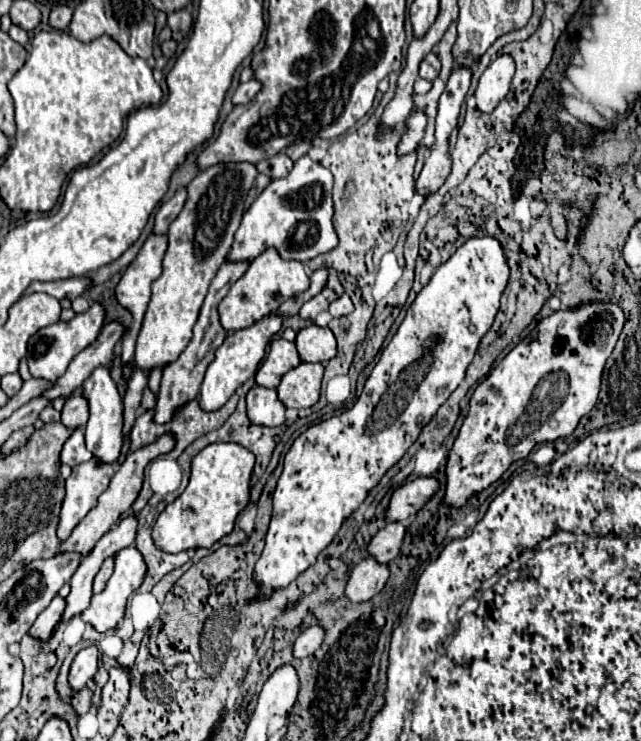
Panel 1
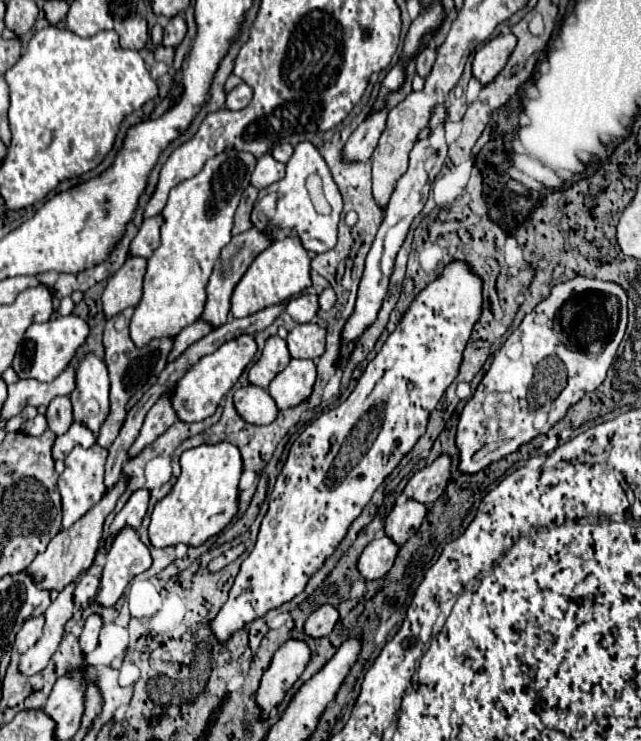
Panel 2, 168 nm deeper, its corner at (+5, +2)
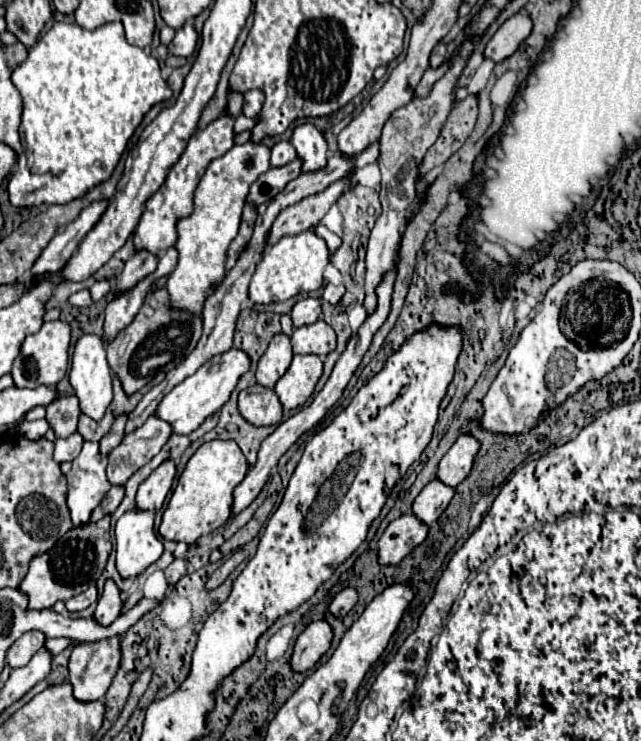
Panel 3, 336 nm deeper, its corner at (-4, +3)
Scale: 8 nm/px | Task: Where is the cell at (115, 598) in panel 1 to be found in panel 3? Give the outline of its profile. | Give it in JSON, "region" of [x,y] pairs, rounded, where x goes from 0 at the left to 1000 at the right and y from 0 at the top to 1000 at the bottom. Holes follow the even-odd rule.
{"region":[[[197,690],[181,706],[181,768],[190,781],[215,779],[253,749],[253,733],[240,722],[240,692],[234,690]]]}

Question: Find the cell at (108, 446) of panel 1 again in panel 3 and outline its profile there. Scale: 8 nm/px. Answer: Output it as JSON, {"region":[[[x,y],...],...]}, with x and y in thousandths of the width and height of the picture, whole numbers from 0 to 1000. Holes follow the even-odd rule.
{"region":[[[128,452],[119,463],[115,482],[112,482],[112,498],[109,498],[109,520],[119,528],[119,536],[125,538],[125,555],[144,565],[159,565],[165,557],[165,549],[175,544],[175,498],[165,487],[162,463],[150,452]]]}

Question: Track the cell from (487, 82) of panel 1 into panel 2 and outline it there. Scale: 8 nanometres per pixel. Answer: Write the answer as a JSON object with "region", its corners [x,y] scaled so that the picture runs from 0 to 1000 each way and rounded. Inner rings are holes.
{"region":[[[782,46],[763,57],[757,57],[738,78],[738,103],[750,108],[750,113],[766,111],[788,89],[791,78],[797,76],[800,65],[807,59],[807,51],[794,46]]]}

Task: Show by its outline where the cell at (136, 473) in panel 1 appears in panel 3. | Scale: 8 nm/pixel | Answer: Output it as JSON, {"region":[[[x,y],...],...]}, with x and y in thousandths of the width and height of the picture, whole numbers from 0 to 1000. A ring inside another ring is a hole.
{"region":[[[172,695],[159,698],[150,706],[134,706],[128,711],[109,714],[90,733],[69,749],[59,749],[47,760],[44,776],[34,781],[31,795],[44,803],[47,822],[72,822],[87,811],[103,811],[128,798],[134,798],[165,765],[172,749]]]}

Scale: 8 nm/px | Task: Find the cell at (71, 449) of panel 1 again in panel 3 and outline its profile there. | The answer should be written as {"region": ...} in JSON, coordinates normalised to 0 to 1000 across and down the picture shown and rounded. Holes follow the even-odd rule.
{"region":[[[122,582],[112,584],[112,587],[103,590],[103,592],[87,592],[84,622],[87,622],[87,625],[97,625],[97,622],[112,622],[112,619],[119,619],[122,611],[125,611],[125,606],[128,606],[128,598],[131,598],[131,592],[128,592],[128,587],[122,587]]]}

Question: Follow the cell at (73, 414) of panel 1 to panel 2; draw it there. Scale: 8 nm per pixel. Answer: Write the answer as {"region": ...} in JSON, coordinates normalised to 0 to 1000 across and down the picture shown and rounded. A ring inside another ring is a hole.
{"region":[[[89,534],[76,543],[73,556],[70,556],[73,572],[86,588],[95,588],[108,580],[114,572],[114,553],[111,553],[111,540],[108,534]]]}

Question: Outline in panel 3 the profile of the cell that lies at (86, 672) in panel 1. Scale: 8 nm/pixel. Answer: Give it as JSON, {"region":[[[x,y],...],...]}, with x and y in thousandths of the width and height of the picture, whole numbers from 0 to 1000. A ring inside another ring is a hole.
{"region":[[[165,784],[159,803],[153,806],[153,819],[147,825],[147,835],[153,843],[168,846],[178,841],[178,835],[190,827],[190,808],[187,798],[178,789],[178,784]]]}

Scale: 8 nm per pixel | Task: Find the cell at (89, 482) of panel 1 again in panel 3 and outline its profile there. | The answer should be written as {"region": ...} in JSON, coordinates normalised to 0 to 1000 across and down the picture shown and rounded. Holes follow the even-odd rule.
{"region":[[[131,598],[125,614],[112,622],[112,633],[106,636],[106,687],[112,695],[112,706],[131,709],[140,703],[144,690],[156,682],[162,668],[172,660],[172,649],[165,646],[165,625],[168,614],[159,614],[153,606],[153,598]]]}

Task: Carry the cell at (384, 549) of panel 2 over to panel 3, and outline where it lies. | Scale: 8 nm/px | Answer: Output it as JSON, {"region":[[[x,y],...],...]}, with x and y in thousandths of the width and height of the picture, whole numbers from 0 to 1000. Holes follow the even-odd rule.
{"region":[[[627,695],[612,703],[590,730],[590,760],[621,762],[646,738],[665,727],[668,711],[646,695]]]}

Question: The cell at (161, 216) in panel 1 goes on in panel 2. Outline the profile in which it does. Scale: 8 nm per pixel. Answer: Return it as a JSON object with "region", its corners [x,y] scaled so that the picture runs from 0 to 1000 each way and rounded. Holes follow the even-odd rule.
{"region":[[[245,291],[245,297],[226,297],[201,332],[201,348],[232,348],[248,329],[248,308],[251,291]]]}

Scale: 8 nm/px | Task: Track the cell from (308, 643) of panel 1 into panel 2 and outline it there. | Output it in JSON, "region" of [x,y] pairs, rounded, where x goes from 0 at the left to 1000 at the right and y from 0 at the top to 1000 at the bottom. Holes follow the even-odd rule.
{"region":[[[504,815],[498,818],[476,839],[476,853],[485,861],[501,861],[501,858],[513,858],[513,853],[520,850],[520,845],[529,837],[529,826],[523,818]]]}

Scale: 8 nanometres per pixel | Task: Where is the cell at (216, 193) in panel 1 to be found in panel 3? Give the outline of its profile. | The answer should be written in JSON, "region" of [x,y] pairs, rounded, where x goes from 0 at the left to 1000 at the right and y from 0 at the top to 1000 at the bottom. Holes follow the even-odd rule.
{"region":[[[381,193],[381,196],[365,196],[353,209],[334,215],[321,233],[315,236],[306,260],[303,260],[303,285],[284,296],[278,296],[278,323],[275,323],[275,339],[278,339],[278,358],[259,377],[259,390],[265,398],[265,414],[275,420],[290,420],[296,425],[315,425],[315,409],[328,401],[328,393],[346,382],[346,371],[353,371],[353,339],[362,323],[371,317],[371,306],[378,298],[378,279],[384,271],[384,263],[390,258],[390,250],[409,236],[412,231],[421,228],[421,201],[406,193]]]}

